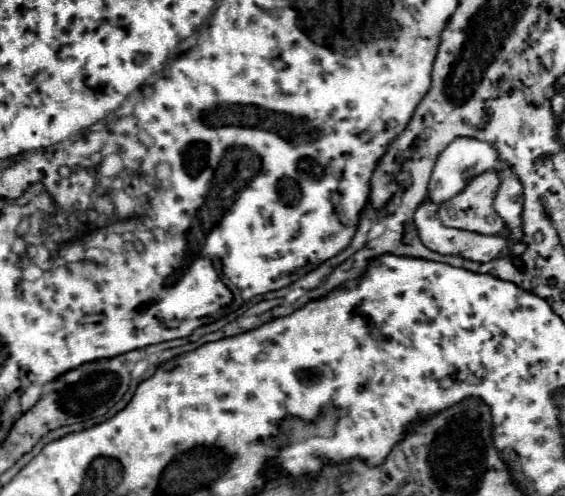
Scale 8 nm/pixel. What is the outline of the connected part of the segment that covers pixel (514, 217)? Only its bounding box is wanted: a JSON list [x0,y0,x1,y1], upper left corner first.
[494,177,524,253]

